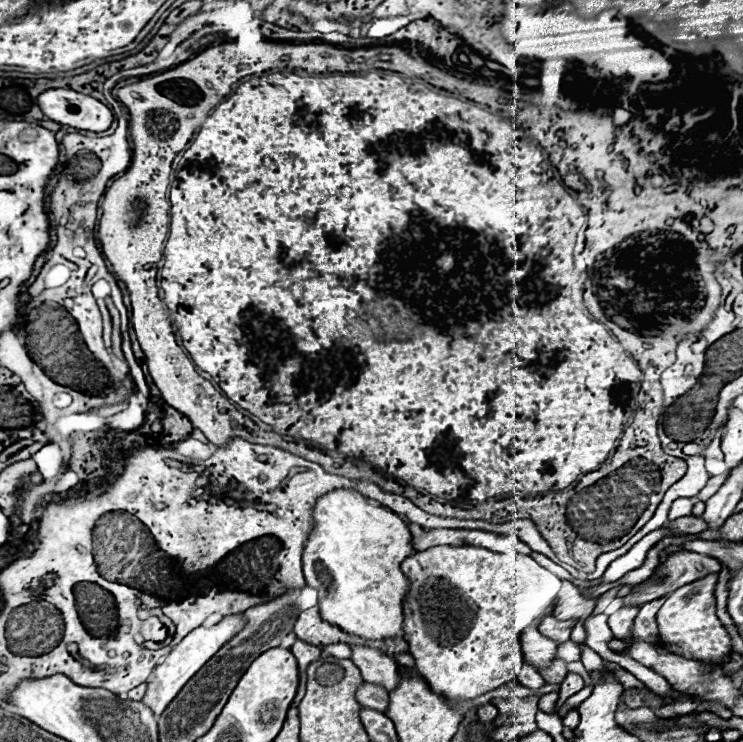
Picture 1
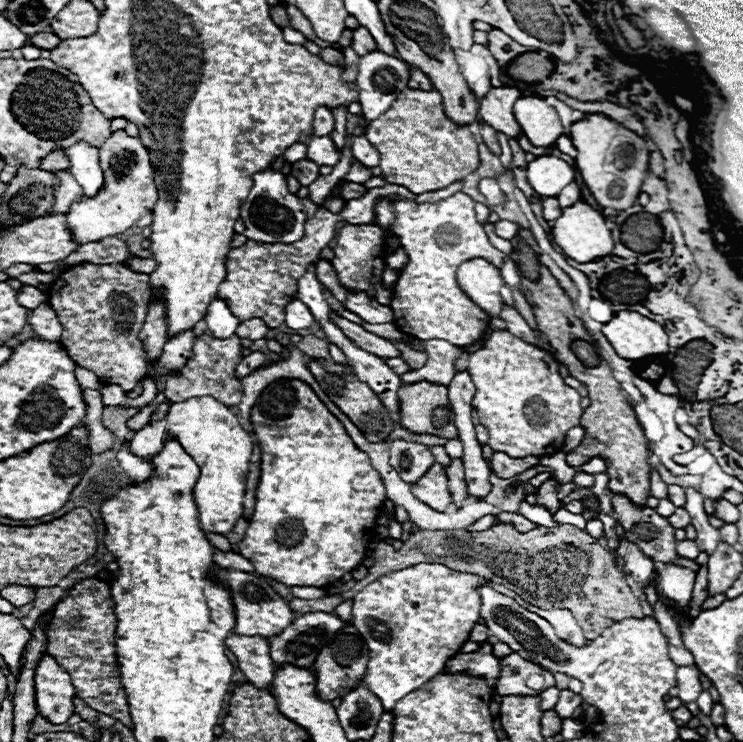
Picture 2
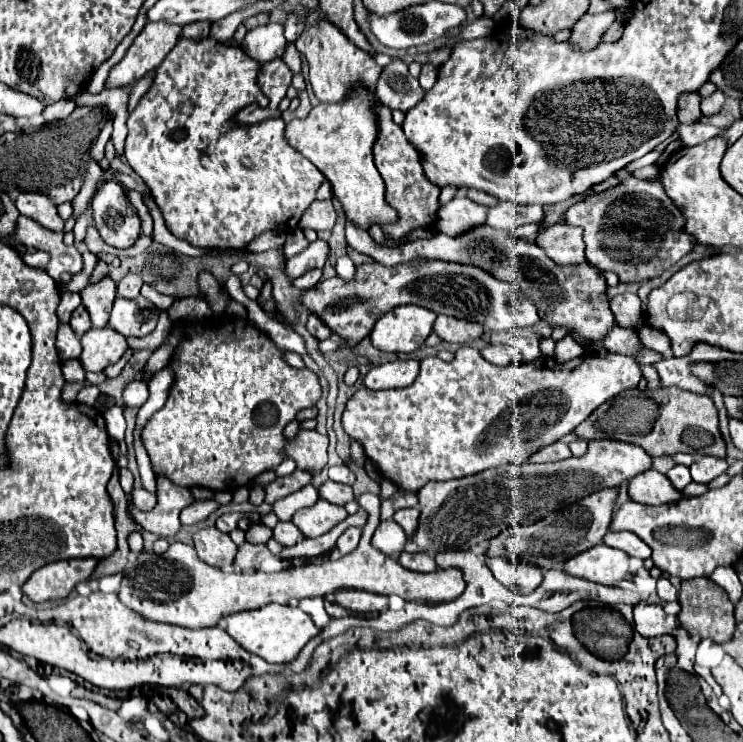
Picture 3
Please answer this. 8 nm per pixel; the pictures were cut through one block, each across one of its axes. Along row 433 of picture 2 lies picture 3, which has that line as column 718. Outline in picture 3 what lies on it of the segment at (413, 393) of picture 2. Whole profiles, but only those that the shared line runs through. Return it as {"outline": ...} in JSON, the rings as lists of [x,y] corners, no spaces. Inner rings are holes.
{"outline":[[[658,388],[658,390],[626,390],[602,404],[586,422],[574,430],[580,438],[612,438],[642,446],[650,456],[666,456],[676,452],[726,456],[726,442],[718,426],[718,410],[710,396],[700,396],[680,388]]]}

